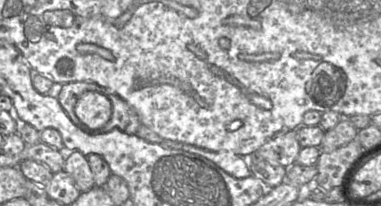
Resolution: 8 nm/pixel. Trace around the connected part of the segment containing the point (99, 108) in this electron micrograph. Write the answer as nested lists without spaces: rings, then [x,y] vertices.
[[[85,92],[76,103],[75,113],[90,129],[100,129],[111,119],[112,104],[103,93]]]

